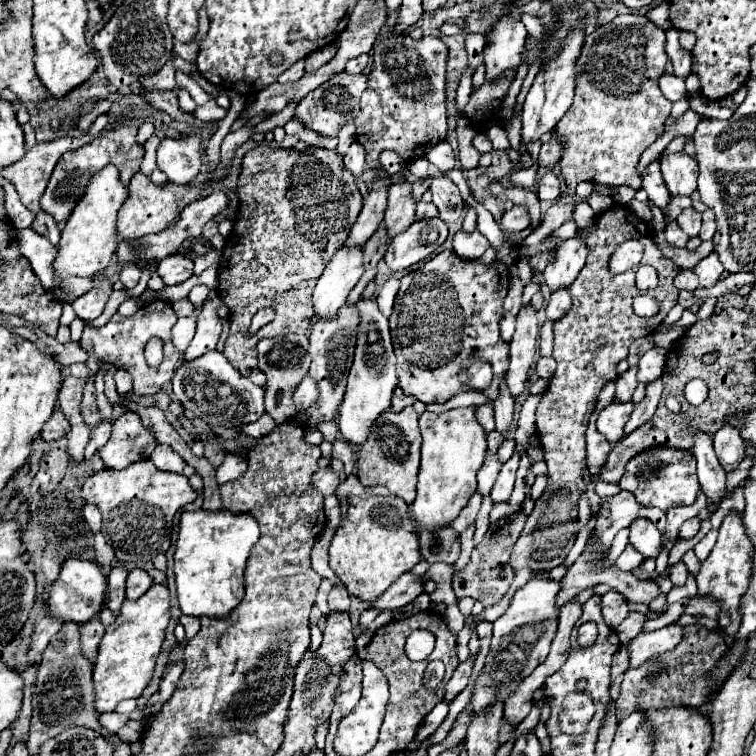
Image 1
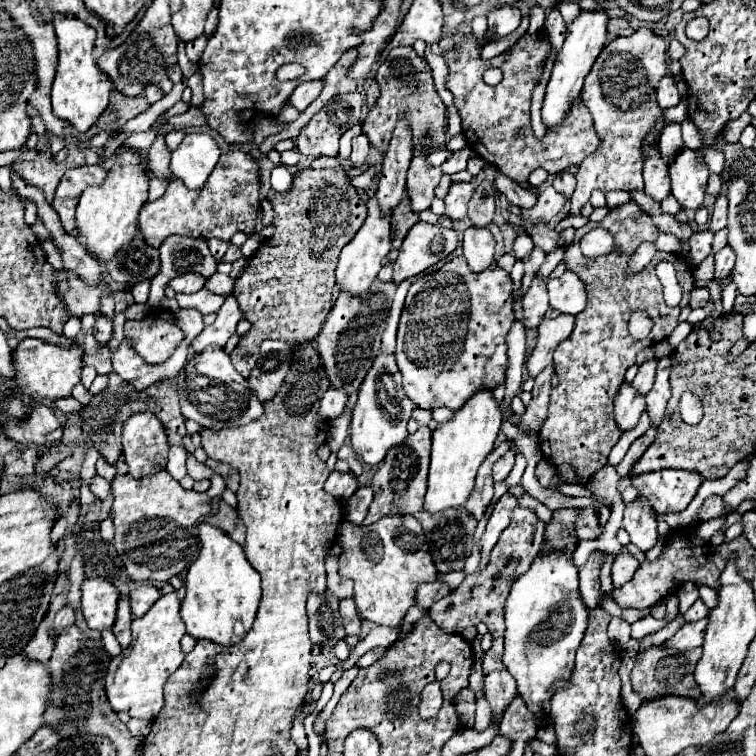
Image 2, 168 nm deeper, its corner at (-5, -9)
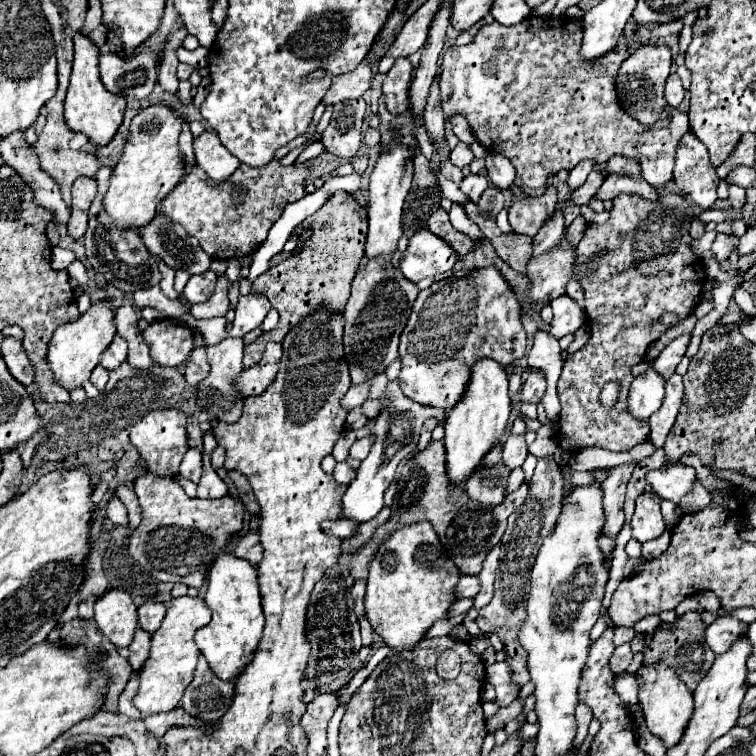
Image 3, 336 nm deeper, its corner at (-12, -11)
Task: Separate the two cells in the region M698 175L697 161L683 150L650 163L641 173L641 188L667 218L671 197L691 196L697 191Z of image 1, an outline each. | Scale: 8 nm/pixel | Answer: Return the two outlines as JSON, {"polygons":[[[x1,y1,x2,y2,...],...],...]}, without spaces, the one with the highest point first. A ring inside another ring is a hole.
{"polygons":[[[684,150,666,158,659,158,659,163,671,197,691,196,697,191,698,163]],[[659,160,650,163,650,165,644,169,641,173,641,180,641,188,648,193,649,201,657,205,664,214,664,218,667,218,671,195,662,177]]]}

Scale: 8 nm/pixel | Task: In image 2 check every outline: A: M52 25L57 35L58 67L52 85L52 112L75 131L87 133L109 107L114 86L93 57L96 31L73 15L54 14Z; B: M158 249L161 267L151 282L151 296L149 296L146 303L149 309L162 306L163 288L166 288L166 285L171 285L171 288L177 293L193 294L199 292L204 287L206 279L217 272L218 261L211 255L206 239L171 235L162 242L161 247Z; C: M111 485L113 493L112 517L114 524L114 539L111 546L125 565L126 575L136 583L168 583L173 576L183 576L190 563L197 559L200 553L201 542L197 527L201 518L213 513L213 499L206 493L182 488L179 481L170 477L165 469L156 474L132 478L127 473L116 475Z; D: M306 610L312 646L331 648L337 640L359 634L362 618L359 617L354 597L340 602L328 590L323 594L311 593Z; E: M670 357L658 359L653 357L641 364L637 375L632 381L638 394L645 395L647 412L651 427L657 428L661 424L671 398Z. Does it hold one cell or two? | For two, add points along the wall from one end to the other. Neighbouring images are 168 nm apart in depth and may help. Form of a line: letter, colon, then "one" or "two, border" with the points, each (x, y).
A: one
B: two, border (206, 278), (195, 271), (188, 271), (173, 277), (168, 284)
C: one
D: two, border (341, 602), (339, 604), (339, 614), (346, 636)
E: two, border (658, 359), (654, 381), (645, 395)

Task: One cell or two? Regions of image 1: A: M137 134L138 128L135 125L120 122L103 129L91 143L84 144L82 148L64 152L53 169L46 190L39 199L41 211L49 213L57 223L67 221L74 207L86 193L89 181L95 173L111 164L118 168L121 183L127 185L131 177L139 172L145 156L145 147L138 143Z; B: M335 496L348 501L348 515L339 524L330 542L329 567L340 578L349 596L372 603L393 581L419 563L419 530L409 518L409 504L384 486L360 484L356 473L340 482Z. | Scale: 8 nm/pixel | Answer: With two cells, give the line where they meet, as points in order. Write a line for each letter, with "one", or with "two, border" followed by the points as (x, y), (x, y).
A: one
B: one

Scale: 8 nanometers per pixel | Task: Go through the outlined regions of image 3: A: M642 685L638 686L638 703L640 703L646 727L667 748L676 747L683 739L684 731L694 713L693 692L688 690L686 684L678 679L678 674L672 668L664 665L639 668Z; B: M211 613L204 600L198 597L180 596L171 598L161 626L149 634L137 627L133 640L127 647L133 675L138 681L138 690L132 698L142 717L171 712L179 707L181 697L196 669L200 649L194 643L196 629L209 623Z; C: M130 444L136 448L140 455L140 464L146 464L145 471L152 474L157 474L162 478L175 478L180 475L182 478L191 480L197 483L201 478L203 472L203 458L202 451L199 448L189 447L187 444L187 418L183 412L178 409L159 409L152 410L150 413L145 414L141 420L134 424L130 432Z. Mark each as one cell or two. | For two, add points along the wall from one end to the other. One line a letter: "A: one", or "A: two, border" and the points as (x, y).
A: one
B: two, border (151, 635), (147, 657), (133, 671)
C: two, border (189, 447), (184, 452), (180, 461), (178, 467), (179, 474)

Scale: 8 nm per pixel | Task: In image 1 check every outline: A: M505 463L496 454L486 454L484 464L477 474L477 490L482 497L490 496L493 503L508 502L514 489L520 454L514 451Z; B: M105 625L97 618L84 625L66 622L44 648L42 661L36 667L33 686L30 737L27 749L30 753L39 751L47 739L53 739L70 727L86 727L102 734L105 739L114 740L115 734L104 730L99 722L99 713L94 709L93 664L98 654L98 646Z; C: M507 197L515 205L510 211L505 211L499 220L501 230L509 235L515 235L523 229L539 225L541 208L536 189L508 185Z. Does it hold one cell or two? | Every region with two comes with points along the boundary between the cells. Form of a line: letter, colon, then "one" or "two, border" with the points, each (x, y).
A: two, border (503, 463), (495, 479), (489, 495)
B: two, border (81, 625), (79, 628), (80, 653), (93, 663)
C: two, border (515, 204), (522, 205), (526, 209), (529, 227)

